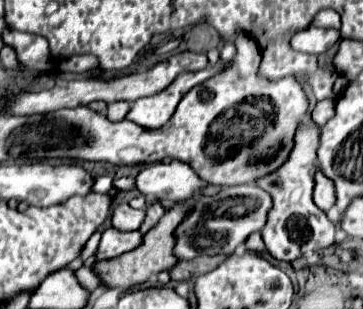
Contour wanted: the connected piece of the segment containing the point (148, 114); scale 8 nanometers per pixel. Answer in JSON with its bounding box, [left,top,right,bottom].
[127,61,225,129]

